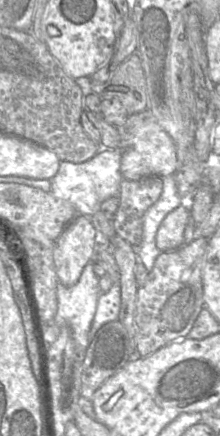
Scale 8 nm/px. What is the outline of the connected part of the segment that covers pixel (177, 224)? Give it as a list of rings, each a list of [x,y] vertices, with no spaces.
[[[183,205],[166,216],[156,235],[156,245],[162,252],[174,251],[186,245],[185,230],[189,219],[190,211]]]

